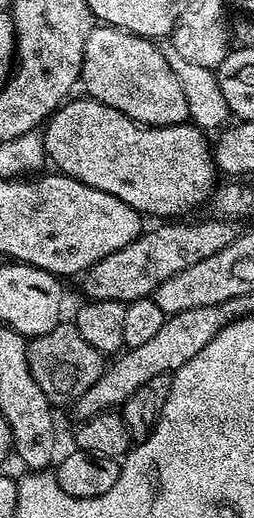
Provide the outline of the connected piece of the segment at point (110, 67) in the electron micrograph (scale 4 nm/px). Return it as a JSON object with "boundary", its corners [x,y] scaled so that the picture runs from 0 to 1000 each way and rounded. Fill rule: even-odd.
{"boundary":[[[378,46],[350,62],[327,102],[319,166],[343,172],[331,174],[339,187],[378,189],[398,201],[429,201],[429,208],[461,208],[461,216],[524,230],[551,243],[713,243],[740,234],[744,201],[728,193],[728,176],[681,131],[665,131],[665,116],[650,116],[638,95],[598,75],[512,66],[465,50]]]}

